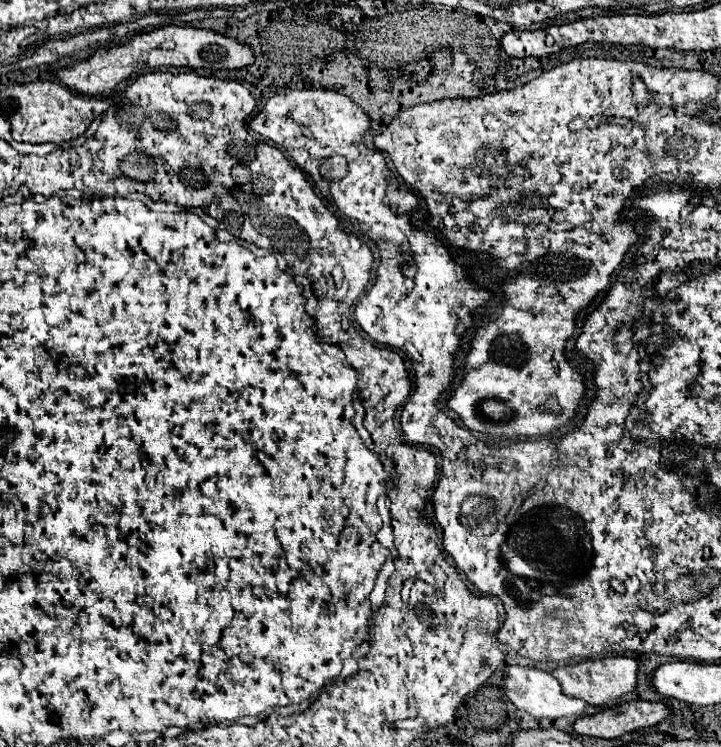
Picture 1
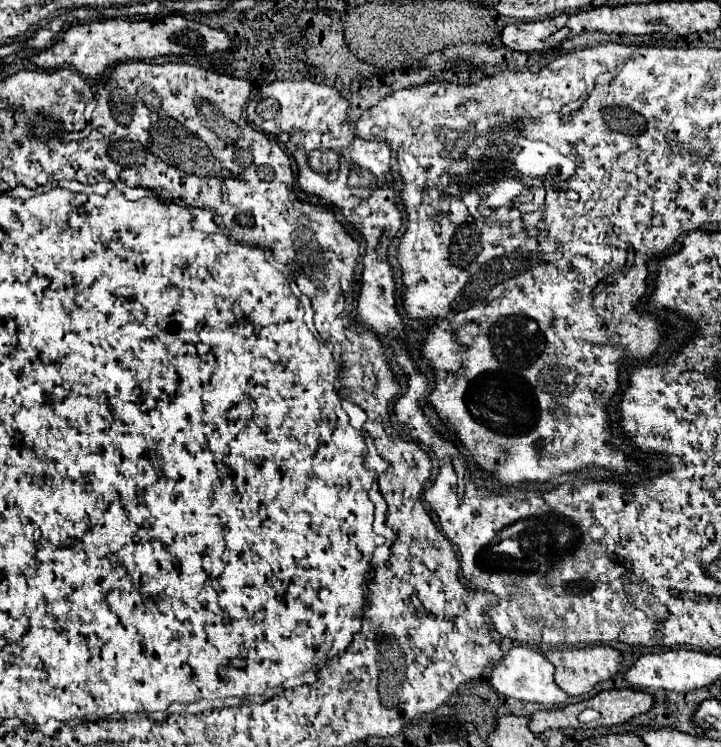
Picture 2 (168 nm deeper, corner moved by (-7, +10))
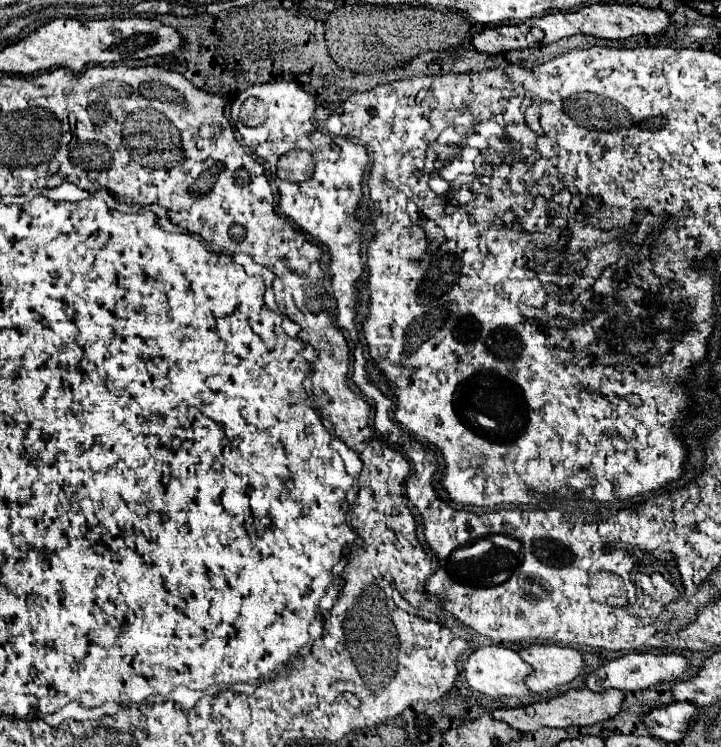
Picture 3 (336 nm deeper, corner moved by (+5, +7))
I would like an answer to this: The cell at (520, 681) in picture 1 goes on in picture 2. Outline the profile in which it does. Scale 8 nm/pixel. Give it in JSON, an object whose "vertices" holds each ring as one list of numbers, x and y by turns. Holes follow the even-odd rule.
{"vertices":[[514,645,492,669,492,687,504,697,540,703,544,707,562,707,568,703,568,695,554,683,554,665,546,661,540,651,528,649,524,645]]}

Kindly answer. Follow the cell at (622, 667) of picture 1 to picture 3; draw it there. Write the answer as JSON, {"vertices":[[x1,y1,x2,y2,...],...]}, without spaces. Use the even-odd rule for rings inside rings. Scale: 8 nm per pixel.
{"vertices":[[530,644,518,654,534,668,534,674,526,680,534,694,546,694,558,686,568,686,584,670,582,654,568,646]]}

